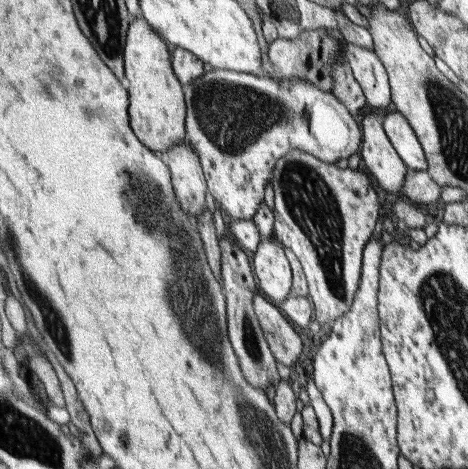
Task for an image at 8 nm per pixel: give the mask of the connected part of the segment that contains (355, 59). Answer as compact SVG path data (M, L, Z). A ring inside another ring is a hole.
M347 44L343 48L347 64L353 72L355 82L361 86L367 106L371 108L385 108L391 104L391 92L389 92L389 80L387 72L383 70L381 62L377 60L375 52L369 52L367 48Z

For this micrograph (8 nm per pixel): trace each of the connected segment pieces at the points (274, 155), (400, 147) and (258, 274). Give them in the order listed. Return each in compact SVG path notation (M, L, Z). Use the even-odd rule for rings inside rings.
M211 70L183 86L185 96L185 138L199 156L205 184L215 204L231 220L253 218L263 202L263 186L271 180L275 160L291 148L303 150L325 164L335 164L339 158L349 158L361 148L363 132L355 124L347 108L329 92L315 88L305 80L285 80L279 84L273 78L257 78L255 74Z
M399 112L387 114L383 118L383 130L385 130L391 146L395 148L395 152L401 156L407 170L415 170L415 172L427 170L425 152L417 140L415 132L411 130L407 120Z
M261 238L257 250L253 252L251 264L259 292L263 292L267 300L281 304L291 288L291 270L283 246L275 240Z

